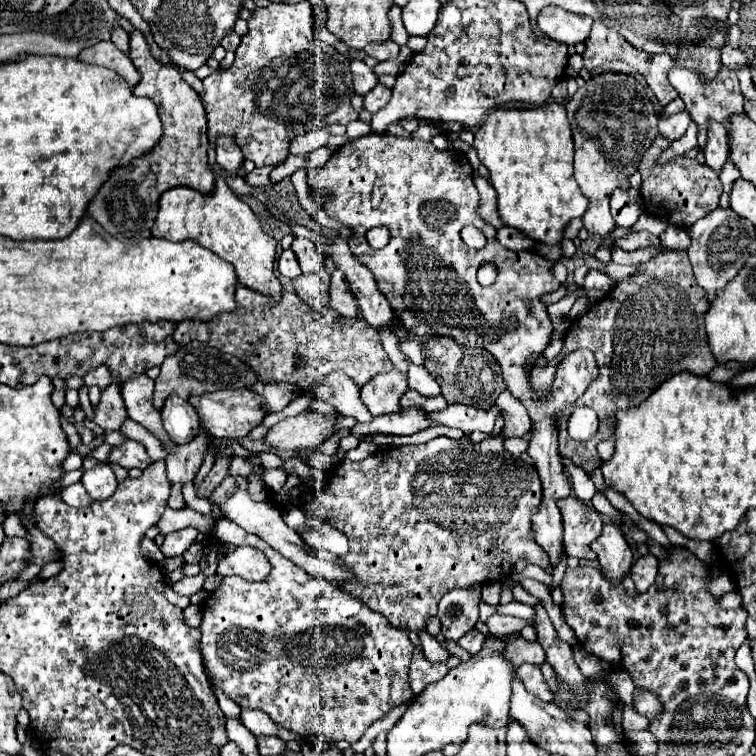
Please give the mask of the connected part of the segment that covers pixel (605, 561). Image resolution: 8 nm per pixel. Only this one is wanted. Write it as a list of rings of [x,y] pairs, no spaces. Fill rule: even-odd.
[[[614,523],[604,525],[602,535],[592,543],[592,551],[598,555],[600,567],[604,575],[608,577],[608,581],[622,583],[632,567],[634,555],[620,527]]]

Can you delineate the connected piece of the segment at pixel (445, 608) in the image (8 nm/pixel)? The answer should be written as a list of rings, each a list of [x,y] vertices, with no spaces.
[[[480,587],[454,589],[440,601],[438,619],[442,621],[442,635],[448,641],[458,641],[464,633],[472,631],[478,623]]]

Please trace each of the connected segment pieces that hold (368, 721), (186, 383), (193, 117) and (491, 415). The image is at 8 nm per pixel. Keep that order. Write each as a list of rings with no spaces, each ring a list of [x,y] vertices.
[[[218,521],[214,537],[232,545],[248,545],[260,549],[272,565],[268,579],[250,583],[242,577],[222,577],[220,585],[202,605],[200,651],[204,665],[218,689],[222,689],[238,707],[260,709],[270,719],[300,737],[324,737],[328,743],[348,741],[354,745],[364,731],[382,719],[392,707],[412,701],[414,693],[408,683],[408,665],[414,645],[406,631],[400,631],[368,609],[362,601],[336,589],[336,585],[316,579],[304,569],[292,565],[278,551],[268,547],[260,537],[248,535],[232,521]]]
[[[190,341],[188,345],[180,347],[178,353],[164,359],[160,367],[160,375],[156,379],[154,407],[160,411],[168,395],[178,395],[188,401],[192,395],[212,393],[218,389],[244,389],[254,383],[258,383],[256,373],[246,363],[242,363],[238,357],[226,355],[220,349],[214,349],[200,341]]]
[[[140,31],[130,35],[130,49],[130,59],[142,75],[132,93],[138,97],[148,97],[156,103],[164,125],[164,135],[152,153],[136,159],[128,167],[116,169],[88,205],[88,215],[98,221],[106,233],[120,241],[140,241],[150,237],[152,211],[164,191],[172,187],[190,187],[204,195],[214,191],[214,173],[208,167],[206,157],[206,111],[198,93],[182,81],[178,67],[162,65],[152,57],[150,47]]]
[[[446,405],[440,411],[428,413],[428,419],[436,421],[438,425],[444,427],[456,427],[462,429],[466,435],[472,431],[482,431],[482,433],[492,433],[494,431],[494,421],[498,417],[498,409],[494,407],[492,411],[478,411],[468,405]]]

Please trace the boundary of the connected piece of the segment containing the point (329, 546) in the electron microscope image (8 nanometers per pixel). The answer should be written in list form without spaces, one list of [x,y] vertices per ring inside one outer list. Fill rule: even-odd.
[[[322,525],[318,529],[312,529],[312,531],[306,531],[304,533],[304,543],[312,549],[326,549],[338,557],[346,555],[350,551],[348,547],[348,537],[344,537],[342,531],[338,531],[336,527],[332,525]]]

